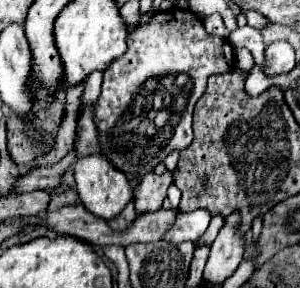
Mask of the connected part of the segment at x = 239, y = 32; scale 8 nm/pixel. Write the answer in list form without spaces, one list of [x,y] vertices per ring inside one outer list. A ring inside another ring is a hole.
[[[246,25],[239,27],[230,34],[229,42],[234,49],[245,47],[250,50],[255,63],[264,70],[264,45],[262,35],[259,30]]]

